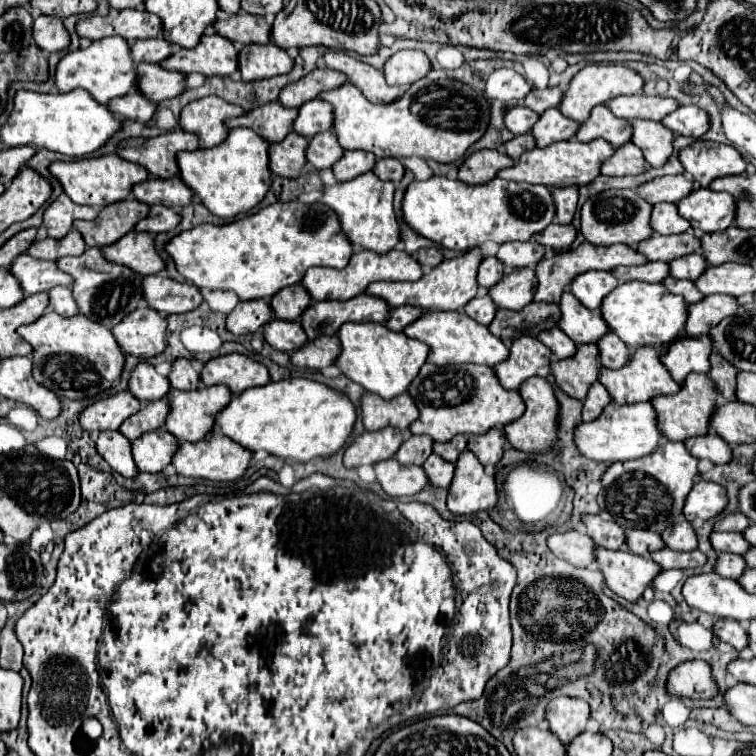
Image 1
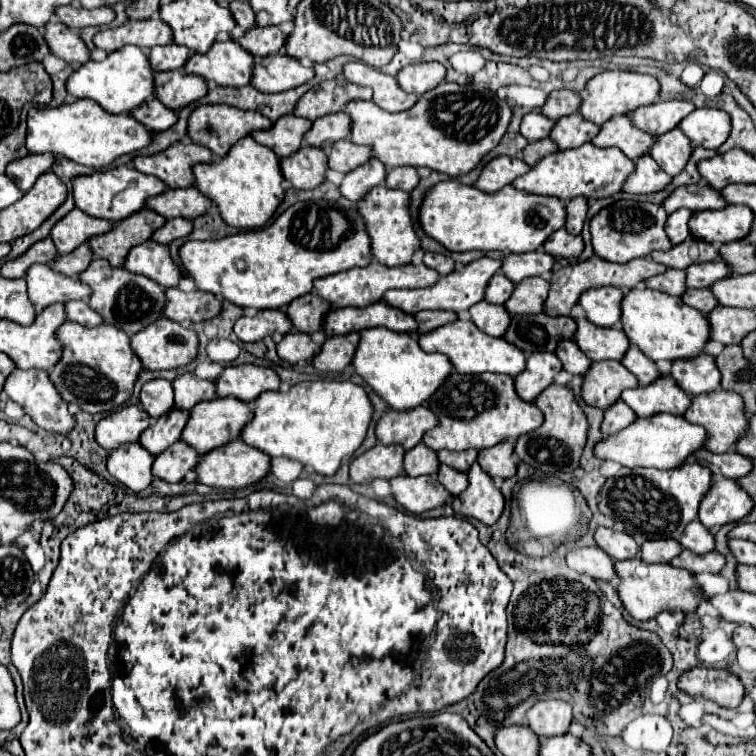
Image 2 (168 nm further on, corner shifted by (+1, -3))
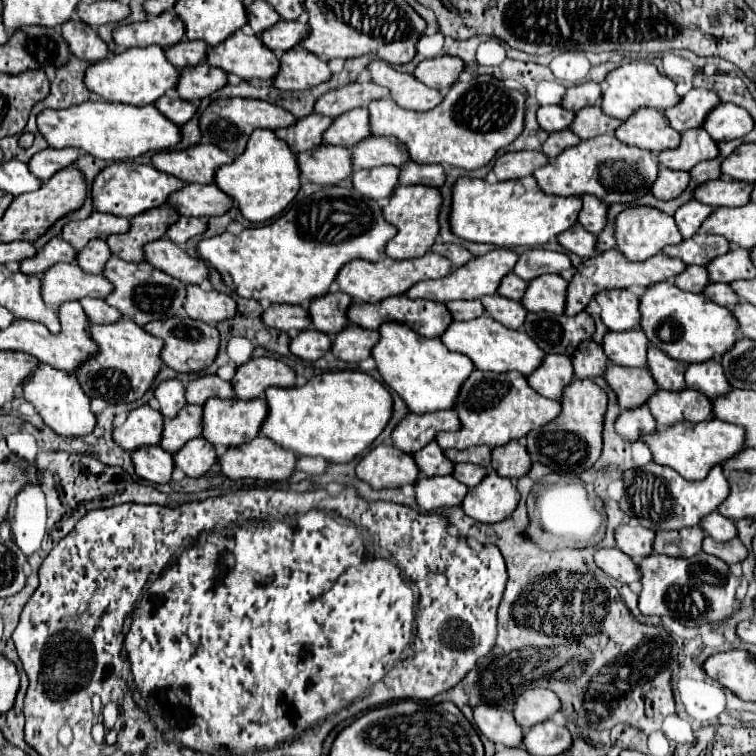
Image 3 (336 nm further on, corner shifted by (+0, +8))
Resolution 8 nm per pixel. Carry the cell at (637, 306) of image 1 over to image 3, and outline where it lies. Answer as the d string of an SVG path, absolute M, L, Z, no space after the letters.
M666 281L666 283L658 283L652 285L650 289L646 289L646 293L642 295L642 331L646 333L646 337L650 339L652 345L656 345L658 349L662 349L666 355L674 357L676 361L682 363L704 363L714 359L718 353L720 357L724 353L728 353L734 347L734 341L738 341L738 321L732 315L730 309L714 305L714 301L710 301L706 295L694 295L688 291L678 289L674 283Z

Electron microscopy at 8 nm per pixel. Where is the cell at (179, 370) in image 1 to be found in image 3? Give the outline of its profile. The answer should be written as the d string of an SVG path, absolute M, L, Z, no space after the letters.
M204 375L186 385L186 399L188 403L204 405L210 397L222 397L222 399L234 399L232 383L222 381L218 375Z

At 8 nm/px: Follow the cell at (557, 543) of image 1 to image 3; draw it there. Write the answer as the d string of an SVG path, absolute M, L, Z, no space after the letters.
M612 547L612 549L598 549L596 555L596 565L610 577L614 577L616 581L620 583L634 583L634 581L640 581L640 569L638 565L626 555L622 553L620 549Z

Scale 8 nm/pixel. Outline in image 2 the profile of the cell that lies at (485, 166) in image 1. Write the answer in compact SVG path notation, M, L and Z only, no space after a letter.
M495 156L491 162L485 164L485 168L481 170L481 174L473 186L477 186L483 192L497 192L503 186L511 184L517 176L525 174L527 170L529 170L529 166L521 158Z

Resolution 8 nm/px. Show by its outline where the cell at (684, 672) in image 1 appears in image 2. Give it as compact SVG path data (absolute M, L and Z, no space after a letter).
M691 668L677 680L677 688L689 696L701 696L725 708L741 704L745 690L739 678L721 668Z

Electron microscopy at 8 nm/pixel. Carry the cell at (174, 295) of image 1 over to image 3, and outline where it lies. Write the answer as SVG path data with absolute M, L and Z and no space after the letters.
M188 285L188 297L184 311L188 317L216 325L236 315L236 301L218 291L204 291L198 285Z

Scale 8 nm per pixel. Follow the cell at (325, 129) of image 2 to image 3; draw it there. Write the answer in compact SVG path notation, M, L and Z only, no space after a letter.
M362 107L362 109L352 109L342 117L336 117L334 125L326 131L324 143L350 149L368 137L372 137L370 115L368 115L368 109Z

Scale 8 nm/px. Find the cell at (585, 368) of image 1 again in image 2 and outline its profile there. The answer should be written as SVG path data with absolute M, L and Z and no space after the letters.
M599 360L591 362L589 370L583 374L581 398L589 406L605 410L609 408L609 404L619 400L625 388L635 388L635 386L639 386L637 378L629 370L625 370L619 362Z

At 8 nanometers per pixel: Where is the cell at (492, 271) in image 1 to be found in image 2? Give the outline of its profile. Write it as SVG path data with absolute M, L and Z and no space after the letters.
M497 272L497 274L489 280L489 284L487 284L485 300L491 302L491 304L503 304L503 302L511 296L513 288L515 288L515 284L513 284L507 276L503 276L501 272Z

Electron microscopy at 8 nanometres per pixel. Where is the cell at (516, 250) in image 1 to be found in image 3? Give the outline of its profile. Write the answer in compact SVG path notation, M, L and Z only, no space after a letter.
M530 249L524 255L520 255L518 265L514 267L514 273L524 281L532 281L544 273L562 273L564 269L570 269L570 267L572 267L570 259L564 253Z

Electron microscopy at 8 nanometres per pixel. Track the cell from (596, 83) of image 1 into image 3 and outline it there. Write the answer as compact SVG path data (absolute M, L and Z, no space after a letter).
M628 63L620 65L606 77L606 87L602 91L602 111L616 117L616 119L628 119L632 117L640 107L652 107L658 111L664 111L668 107L674 107L680 103L680 95L676 93L676 85L672 79L662 75L656 65L652 63Z

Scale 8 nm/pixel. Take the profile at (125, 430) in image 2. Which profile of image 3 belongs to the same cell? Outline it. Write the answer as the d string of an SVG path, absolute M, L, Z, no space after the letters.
M144 405L130 411L128 419L122 425L114 427L114 441L128 453L134 453L144 445L160 445L162 427L162 413L152 409L150 405Z

